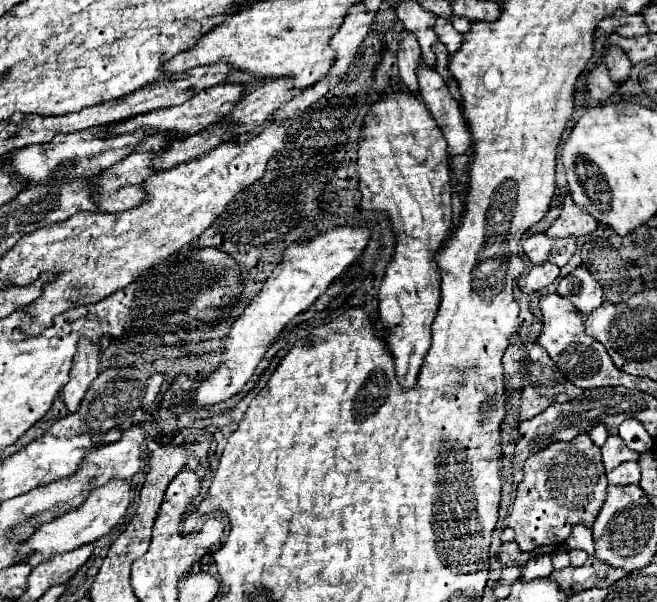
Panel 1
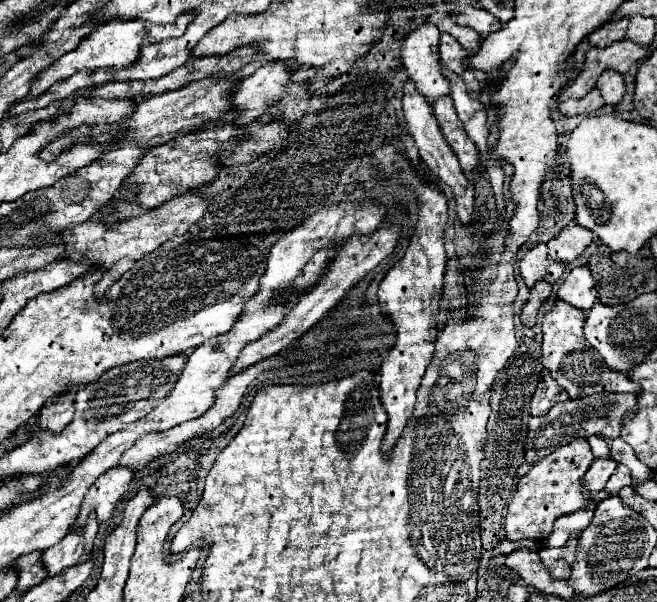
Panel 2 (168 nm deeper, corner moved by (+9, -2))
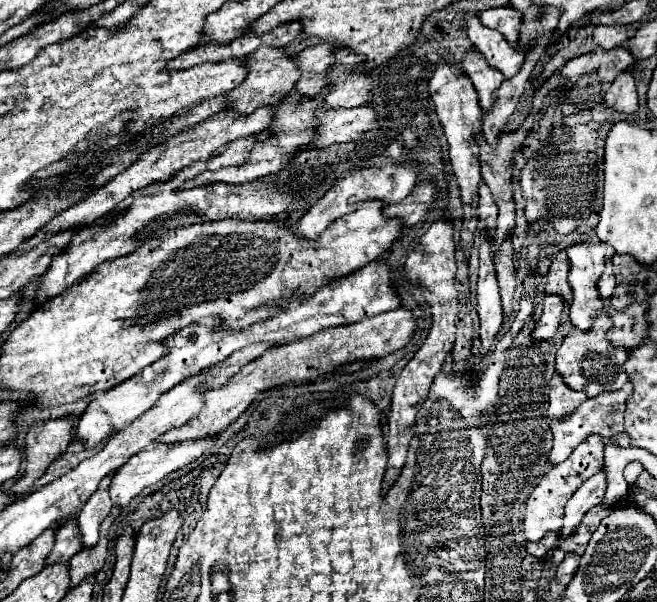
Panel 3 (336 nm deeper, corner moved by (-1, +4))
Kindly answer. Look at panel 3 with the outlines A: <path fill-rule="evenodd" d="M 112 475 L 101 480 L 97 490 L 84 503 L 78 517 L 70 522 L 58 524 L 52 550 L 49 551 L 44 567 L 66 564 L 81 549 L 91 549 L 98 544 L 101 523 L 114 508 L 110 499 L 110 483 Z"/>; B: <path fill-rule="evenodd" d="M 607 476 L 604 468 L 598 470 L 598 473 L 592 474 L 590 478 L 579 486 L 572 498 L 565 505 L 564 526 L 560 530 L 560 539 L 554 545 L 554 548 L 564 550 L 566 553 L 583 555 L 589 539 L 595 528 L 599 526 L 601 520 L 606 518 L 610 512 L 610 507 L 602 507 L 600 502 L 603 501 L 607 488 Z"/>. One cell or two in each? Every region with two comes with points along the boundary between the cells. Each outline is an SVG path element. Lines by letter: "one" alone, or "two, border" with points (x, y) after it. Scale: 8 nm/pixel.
A: two, border (76, 519), (75, 524), (82, 548)
B: two, border (599, 505), (591, 507), (582, 516), (574, 531), (565, 537), (558, 544), (558, 547)

